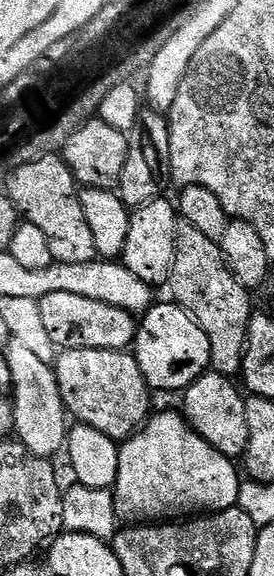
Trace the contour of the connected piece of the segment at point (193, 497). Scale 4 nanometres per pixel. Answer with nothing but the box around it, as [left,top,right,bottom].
[113,410,241,525]

